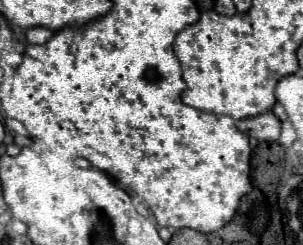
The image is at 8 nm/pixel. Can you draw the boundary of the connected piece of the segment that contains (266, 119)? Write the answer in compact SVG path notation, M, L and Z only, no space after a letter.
M272 111L238 119L236 127L244 131L250 137L256 137L258 141L276 141L280 137L280 121Z

